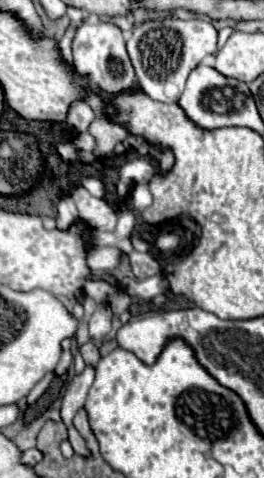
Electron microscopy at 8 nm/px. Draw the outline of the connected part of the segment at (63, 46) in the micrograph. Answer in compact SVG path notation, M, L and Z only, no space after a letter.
M74 24L68 26L64 38L58 42L58 52L60 52L60 56L62 56L62 62L68 64L68 66L74 64L74 62L72 62L72 38L74 38Z

